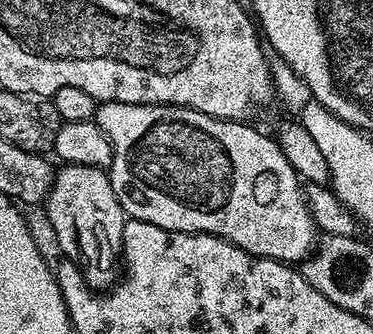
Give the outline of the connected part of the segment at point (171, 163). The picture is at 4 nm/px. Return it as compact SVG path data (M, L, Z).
M120 102L102 103L95 111L93 119L105 132L107 139L111 141L111 165L109 173L113 192L121 204L124 215L127 218L145 220L149 224L157 224L157 228L165 228L173 232L185 232L186 234L216 234L227 242L232 242L237 248L254 254L256 258L272 258L278 262L288 264L302 263L303 259L310 255L315 248L317 231L315 221L307 207L304 187L294 168L285 160L285 152L279 147L278 141L258 130L258 125L246 122L230 122L224 118L205 116L205 112L190 110L184 106L146 106L145 104L121 104Z

